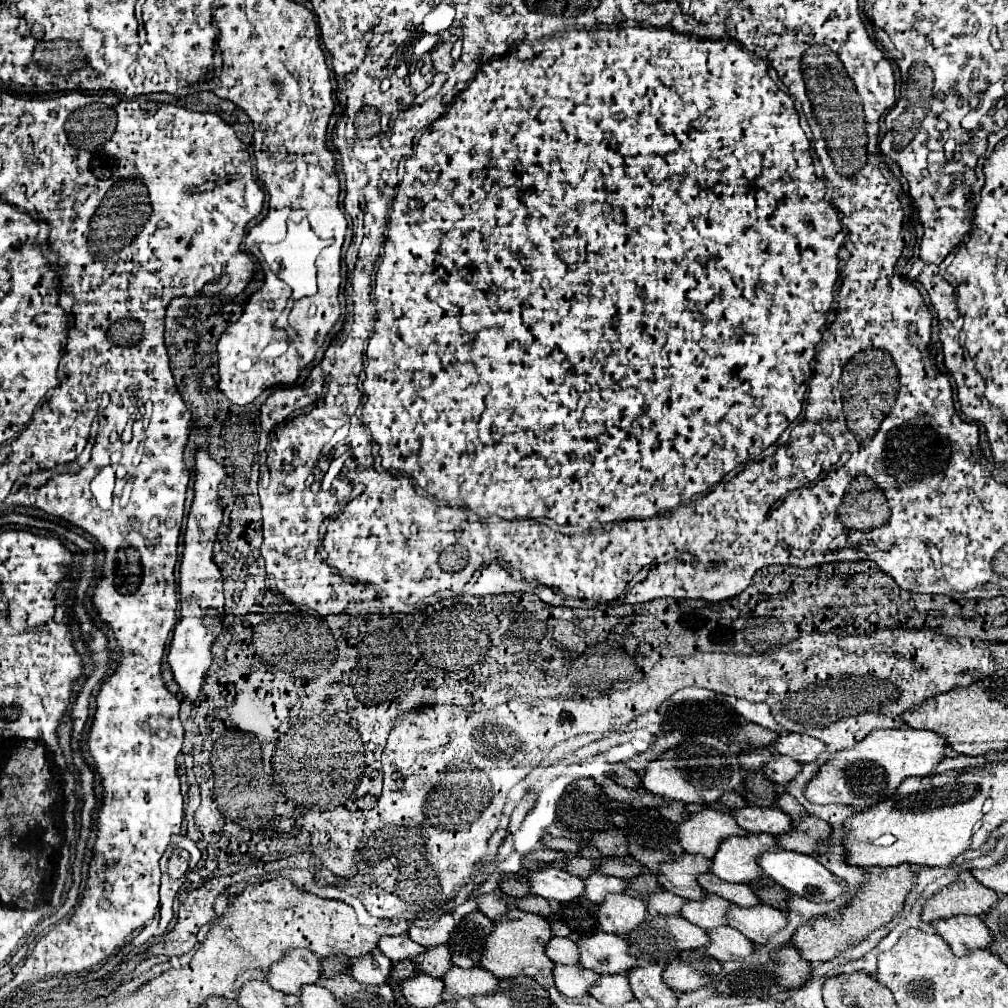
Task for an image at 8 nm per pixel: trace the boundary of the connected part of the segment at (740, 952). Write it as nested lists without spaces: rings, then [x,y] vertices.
[[[717,926],[713,930],[707,930],[707,934],[709,942],[705,946],[705,952],[719,962],[743,960],[753,952],[753,942],[731,926]]]

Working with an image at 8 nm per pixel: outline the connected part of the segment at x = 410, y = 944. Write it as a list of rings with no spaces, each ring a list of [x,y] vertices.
[[[403,934],[403,936],[381,936],[377,942],[377,948],[381,954],[391,958],[391,962],[399,962],[403,958],[411,958],[411,956],[425,952],[425,948],[415,944],[411,938],[407,938],[407,934]]]

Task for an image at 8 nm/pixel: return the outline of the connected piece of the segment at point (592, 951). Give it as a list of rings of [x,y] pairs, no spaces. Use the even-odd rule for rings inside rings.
[[[597,932],[577,940],[579,964],[597,974],[627,974],[637,960],[627,954],[627,942],[609,932]]]

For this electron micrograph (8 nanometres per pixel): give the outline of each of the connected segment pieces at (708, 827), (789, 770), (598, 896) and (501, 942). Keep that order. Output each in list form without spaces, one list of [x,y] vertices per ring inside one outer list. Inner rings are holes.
[[[703,808],[687,816],[679,828],[679,844],[689,854],[701,854],[705,858],[713,858],[719,842],[729,834],[745,834],[727,812],[719,812],[713,808]]]
[[[775,754],[769,762],[765,762],[763,772],[765,776],[775,782],[775,784],[787,784],[791,778],[795,778],[795,774],[801,770],[801,764],[795,762],[793,758],[787,756],[779,756]]]
[[[591,872],[587,878],[583,878],[585,888],[583,888],[583,896],[591,902],[603,902],[603,898],[611,892],[623,892],[627,882],[615,876],[605,876],[599,872]]]
[[[509,908],[505,916],[501,916],[499,920],[493,922],[493,930],[485,940],[481,968],[485,968],[487,972],[491,972],[497,978],[513,978],[519,974],[531,976],[541,986],[549,988],[549,986],[553,986],[553,978],[551,978],[553,962],[545,956],[543,944],[549,942],[551,936],[553,934],[551,934],[549,922],[545,918],[531,914],[531,912],[523,912],[519,908]]]

